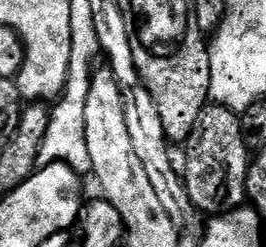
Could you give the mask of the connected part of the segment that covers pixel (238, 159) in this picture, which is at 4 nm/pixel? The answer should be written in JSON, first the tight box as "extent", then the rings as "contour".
{"extent":[182,105,250,217],"contour":[[[209,105],[200,112],[198,121],[186,141],[188,156],[182,159],[184,184],[196,210],[215,217],[225,211],[245,206],[248,199],[250,148],[244,140],[240,115],[229,107]]]}

